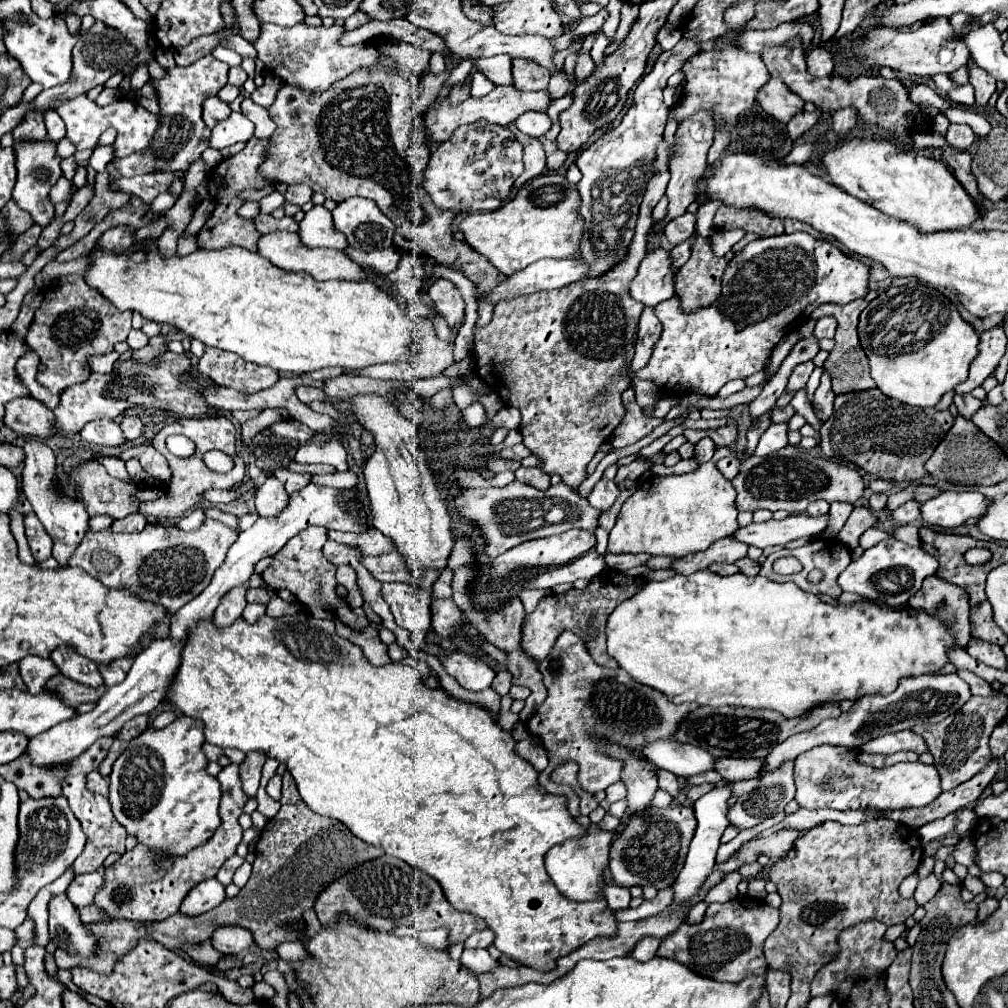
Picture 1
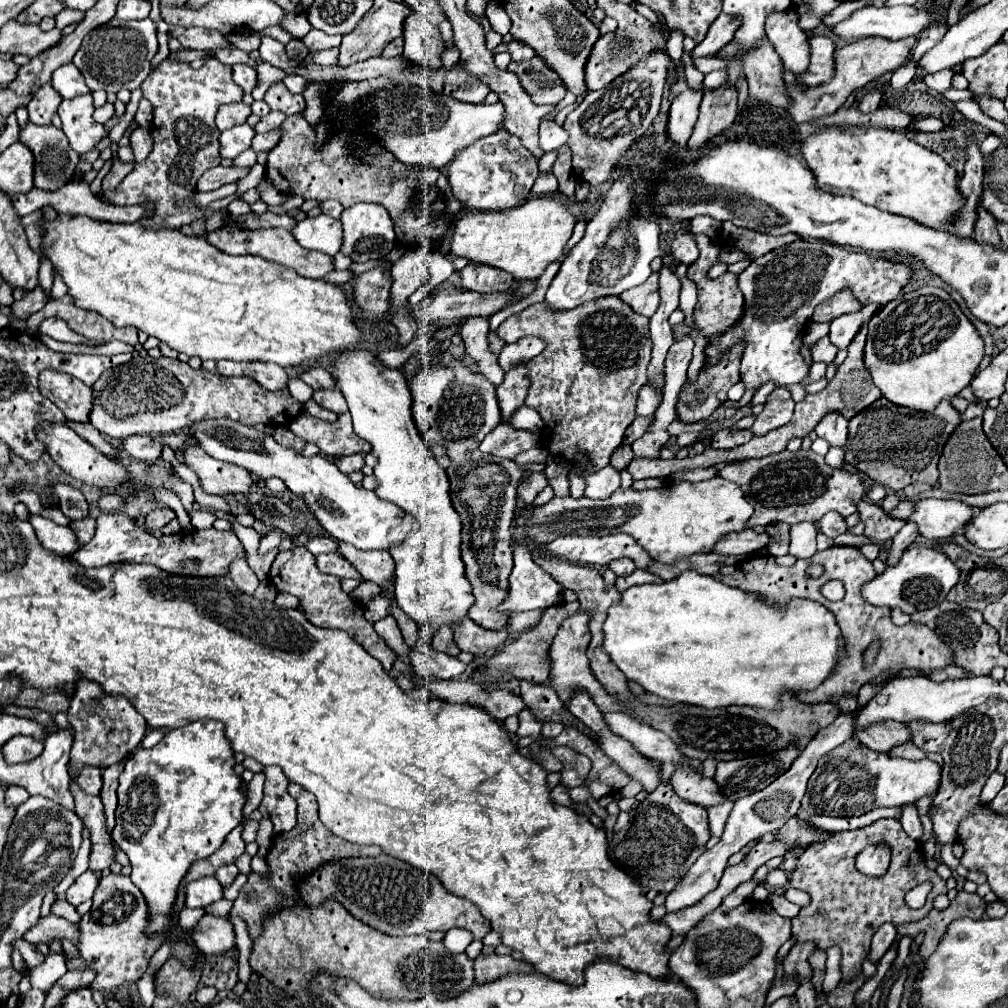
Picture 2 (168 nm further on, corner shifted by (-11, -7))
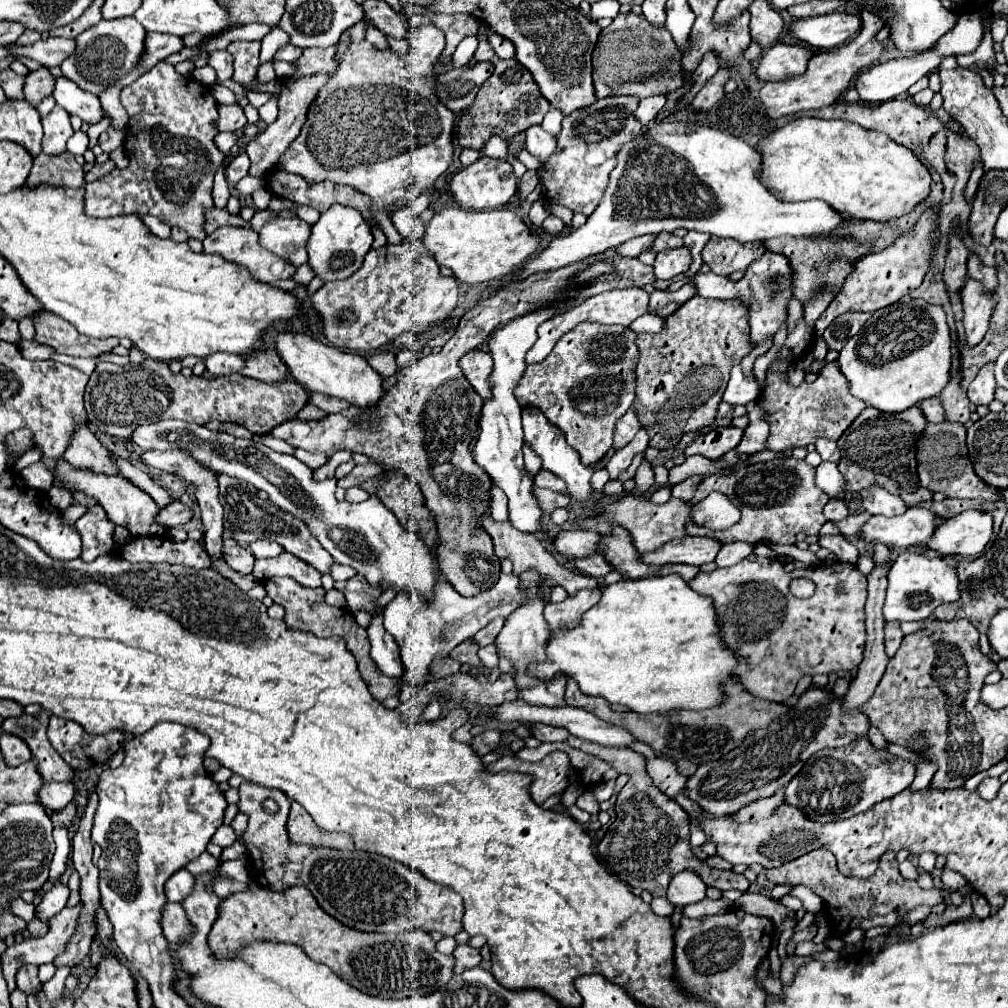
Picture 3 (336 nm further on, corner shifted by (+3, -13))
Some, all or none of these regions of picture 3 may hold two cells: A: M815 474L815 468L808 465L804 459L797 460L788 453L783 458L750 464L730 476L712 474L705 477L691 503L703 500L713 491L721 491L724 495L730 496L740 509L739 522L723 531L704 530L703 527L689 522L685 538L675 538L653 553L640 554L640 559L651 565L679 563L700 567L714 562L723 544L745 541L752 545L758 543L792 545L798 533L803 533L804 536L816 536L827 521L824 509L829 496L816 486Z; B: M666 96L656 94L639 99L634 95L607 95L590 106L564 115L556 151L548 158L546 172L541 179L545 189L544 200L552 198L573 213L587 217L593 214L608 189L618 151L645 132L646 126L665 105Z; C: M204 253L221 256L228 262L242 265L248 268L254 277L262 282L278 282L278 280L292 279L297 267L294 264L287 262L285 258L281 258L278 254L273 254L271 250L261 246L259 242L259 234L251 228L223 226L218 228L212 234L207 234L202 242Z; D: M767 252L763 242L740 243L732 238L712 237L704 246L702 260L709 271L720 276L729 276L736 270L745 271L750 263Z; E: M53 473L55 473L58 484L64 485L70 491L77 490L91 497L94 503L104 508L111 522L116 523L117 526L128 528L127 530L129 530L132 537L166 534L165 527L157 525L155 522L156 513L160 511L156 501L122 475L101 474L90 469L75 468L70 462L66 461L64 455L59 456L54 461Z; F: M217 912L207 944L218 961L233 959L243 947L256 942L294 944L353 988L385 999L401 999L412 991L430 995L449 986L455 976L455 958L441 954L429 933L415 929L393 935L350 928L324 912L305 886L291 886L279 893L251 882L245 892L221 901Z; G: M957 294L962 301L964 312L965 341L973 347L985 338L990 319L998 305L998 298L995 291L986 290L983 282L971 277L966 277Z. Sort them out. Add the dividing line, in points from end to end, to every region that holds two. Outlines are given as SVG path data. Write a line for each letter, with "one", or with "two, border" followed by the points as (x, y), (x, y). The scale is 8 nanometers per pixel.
A: two, border (687, 535), (713, 537), (723, 543)
B: two, border (640, 99), (634, 115), (645, 126)
C: one
D: one
E: one
F: one
G: one

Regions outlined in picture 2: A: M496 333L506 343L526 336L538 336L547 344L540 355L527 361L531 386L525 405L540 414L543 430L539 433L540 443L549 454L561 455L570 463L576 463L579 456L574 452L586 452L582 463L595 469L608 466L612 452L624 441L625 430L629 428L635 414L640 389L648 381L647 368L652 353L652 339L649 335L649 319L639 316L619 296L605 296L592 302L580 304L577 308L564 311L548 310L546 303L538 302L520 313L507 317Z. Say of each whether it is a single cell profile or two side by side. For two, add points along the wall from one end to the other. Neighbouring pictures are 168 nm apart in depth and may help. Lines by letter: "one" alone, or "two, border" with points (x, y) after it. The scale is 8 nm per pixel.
A: one

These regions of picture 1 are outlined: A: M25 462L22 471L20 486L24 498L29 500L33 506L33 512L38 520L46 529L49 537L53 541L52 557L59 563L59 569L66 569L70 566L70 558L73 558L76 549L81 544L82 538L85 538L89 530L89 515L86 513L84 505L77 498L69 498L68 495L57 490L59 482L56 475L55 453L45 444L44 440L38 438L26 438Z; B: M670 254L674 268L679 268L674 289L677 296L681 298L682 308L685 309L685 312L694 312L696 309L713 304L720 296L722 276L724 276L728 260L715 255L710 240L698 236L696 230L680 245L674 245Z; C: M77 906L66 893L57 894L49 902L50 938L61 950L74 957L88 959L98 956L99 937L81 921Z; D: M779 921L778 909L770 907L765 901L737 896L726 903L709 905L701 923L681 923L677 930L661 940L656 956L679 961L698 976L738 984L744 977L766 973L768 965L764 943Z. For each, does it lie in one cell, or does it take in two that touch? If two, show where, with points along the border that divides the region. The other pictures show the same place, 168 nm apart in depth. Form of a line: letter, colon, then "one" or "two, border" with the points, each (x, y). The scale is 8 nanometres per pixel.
A: one
B: two, border (697, 235), (691, 246), (690, 257), (679, 268)
C: one
D: one

